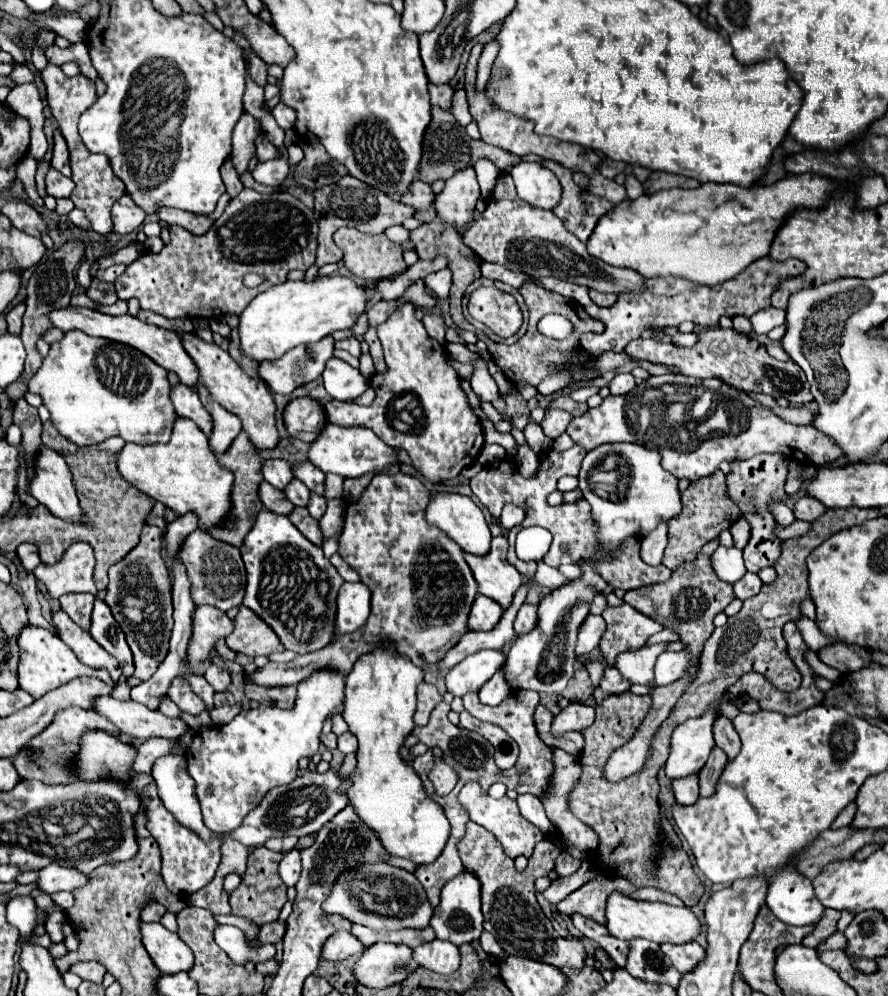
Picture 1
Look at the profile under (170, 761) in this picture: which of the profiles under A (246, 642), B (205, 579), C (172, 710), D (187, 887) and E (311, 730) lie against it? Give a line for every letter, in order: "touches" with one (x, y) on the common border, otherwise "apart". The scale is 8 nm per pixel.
A: apart
B: apart
C: apart
D: touches (177, 819)
E: touches (197, 798)

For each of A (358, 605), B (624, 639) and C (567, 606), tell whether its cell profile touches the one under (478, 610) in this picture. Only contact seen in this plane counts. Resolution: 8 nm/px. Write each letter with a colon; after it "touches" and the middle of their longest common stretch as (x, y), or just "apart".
A: apart
B: apart
C: apart

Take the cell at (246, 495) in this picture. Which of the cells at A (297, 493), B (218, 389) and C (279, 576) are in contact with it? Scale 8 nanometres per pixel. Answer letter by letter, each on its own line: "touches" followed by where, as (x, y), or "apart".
A: apart
B: touches (250, 439)
C: touches (251, 528)

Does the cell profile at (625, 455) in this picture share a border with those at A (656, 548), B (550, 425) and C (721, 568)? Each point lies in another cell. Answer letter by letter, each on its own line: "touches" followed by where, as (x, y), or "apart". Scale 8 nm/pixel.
A: touches (653, 528)
B: apart
C: apart

